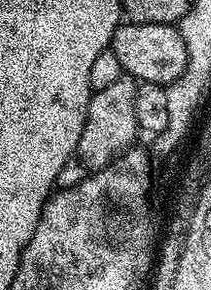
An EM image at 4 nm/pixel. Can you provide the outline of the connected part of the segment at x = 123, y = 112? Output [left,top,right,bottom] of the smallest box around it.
[61,76,139,183]

